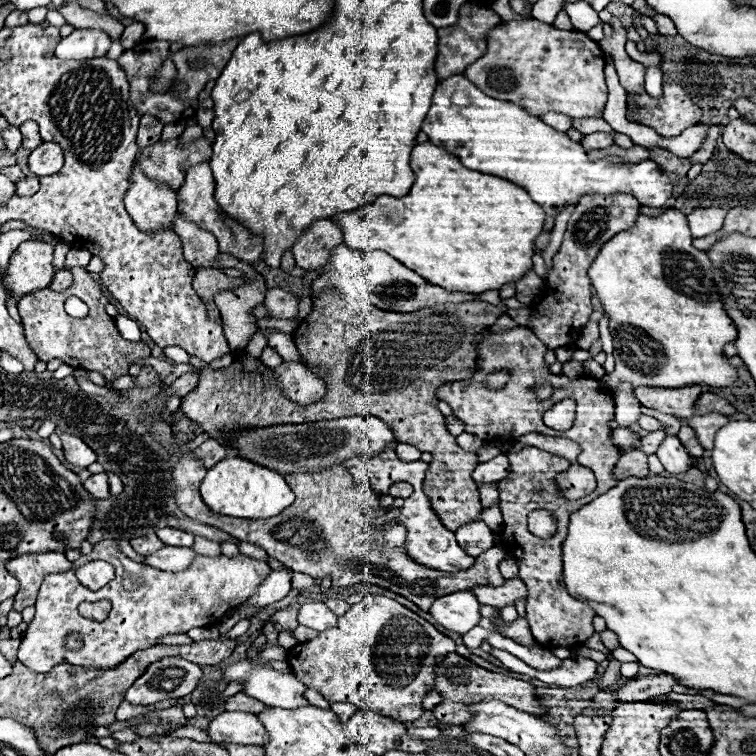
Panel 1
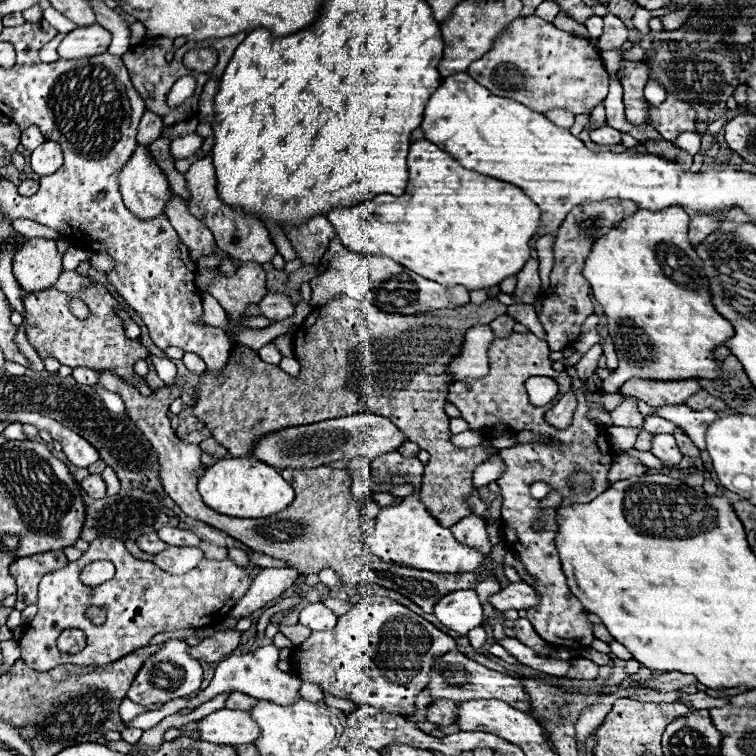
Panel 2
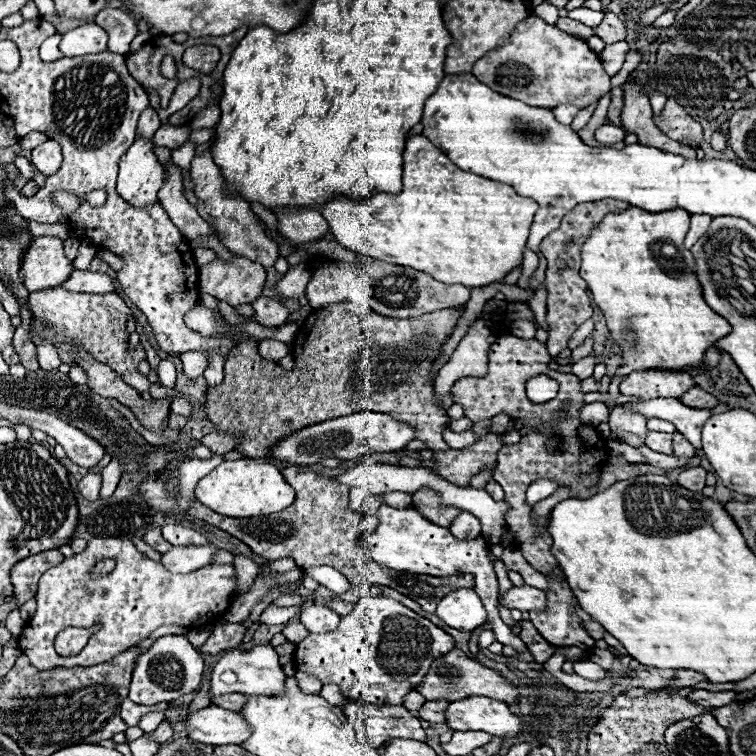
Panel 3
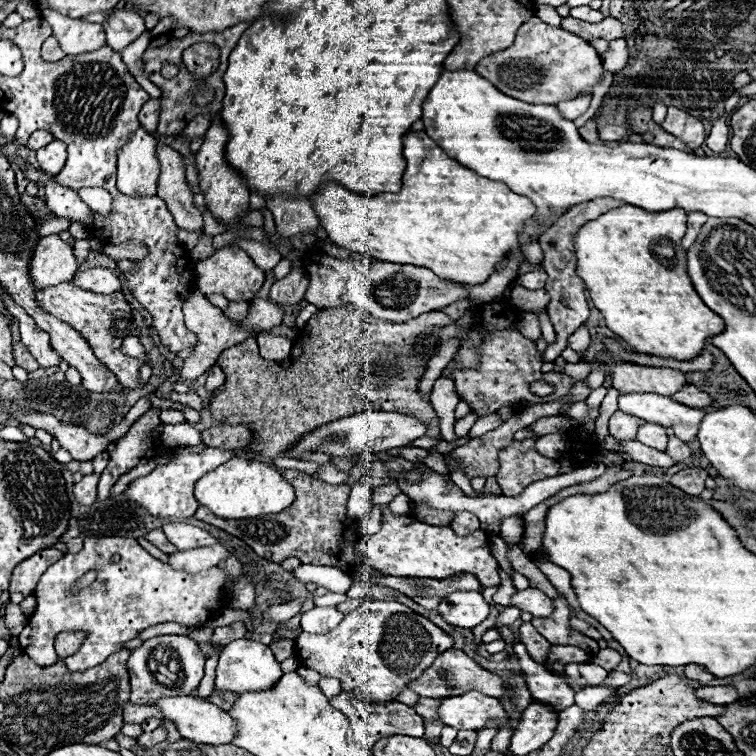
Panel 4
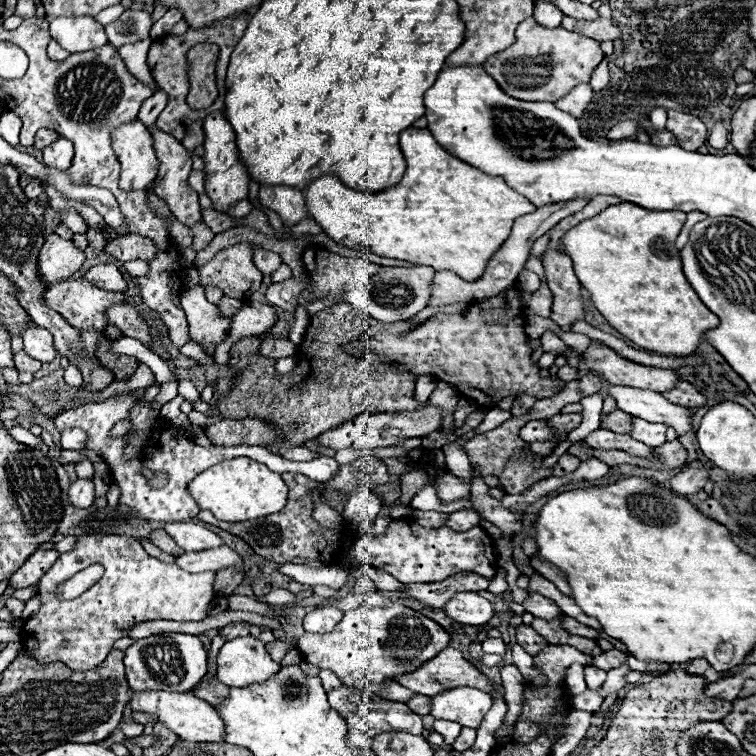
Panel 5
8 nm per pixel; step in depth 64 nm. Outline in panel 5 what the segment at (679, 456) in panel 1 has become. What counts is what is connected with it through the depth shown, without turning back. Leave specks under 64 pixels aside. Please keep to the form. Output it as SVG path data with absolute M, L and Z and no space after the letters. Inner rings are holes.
M632 418L630 436L644 442L650 448L656 448L656 446L662 446L666 442L666 438L664 438L666 430L668 430L666 424L652 424L652 422L646 422L640 418Z

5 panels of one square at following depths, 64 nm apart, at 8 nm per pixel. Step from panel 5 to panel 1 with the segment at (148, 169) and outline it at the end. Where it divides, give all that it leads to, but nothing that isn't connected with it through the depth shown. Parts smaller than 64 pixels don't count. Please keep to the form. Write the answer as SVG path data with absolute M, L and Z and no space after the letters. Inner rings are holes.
M136 162L128 176L130 188L126 192L124 204L132 220L142 230L156 230L160 226L172 228L172 220L176 214L176 192L172 188L166 188L166 184L160 184L152 178L148 178L140 164Z

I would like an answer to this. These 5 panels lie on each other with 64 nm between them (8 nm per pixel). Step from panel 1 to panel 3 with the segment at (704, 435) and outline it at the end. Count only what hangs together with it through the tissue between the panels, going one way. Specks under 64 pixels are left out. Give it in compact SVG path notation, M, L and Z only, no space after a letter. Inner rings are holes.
M632 398L630 402L622 404L622 408L630 408L644 418L660 418L668 420L676 426L676 432L680 432L692 446L700 448L700 430L704 422L710 416L710 410L696 410L690 406L684 406L676 398Z

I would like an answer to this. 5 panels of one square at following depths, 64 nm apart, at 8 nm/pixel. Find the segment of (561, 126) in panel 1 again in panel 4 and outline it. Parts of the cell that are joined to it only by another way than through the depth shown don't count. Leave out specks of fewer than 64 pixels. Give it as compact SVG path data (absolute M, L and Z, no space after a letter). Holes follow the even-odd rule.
M582 94L582 96L578 96L578 98L572 98L572 100L566 100L566 102L560 102L558 104L558 110L568 118L568 120L576 120L578 116L582 116L586 110L588 110L588 106L590 106L590 94Z

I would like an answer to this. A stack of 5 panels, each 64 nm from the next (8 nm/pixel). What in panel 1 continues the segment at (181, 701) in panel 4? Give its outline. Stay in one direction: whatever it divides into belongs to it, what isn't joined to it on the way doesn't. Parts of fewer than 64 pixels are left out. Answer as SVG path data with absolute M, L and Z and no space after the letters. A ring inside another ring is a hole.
M222 712L210 720L206 732L216 744L264 746L268 742L264 726L250 712Z

